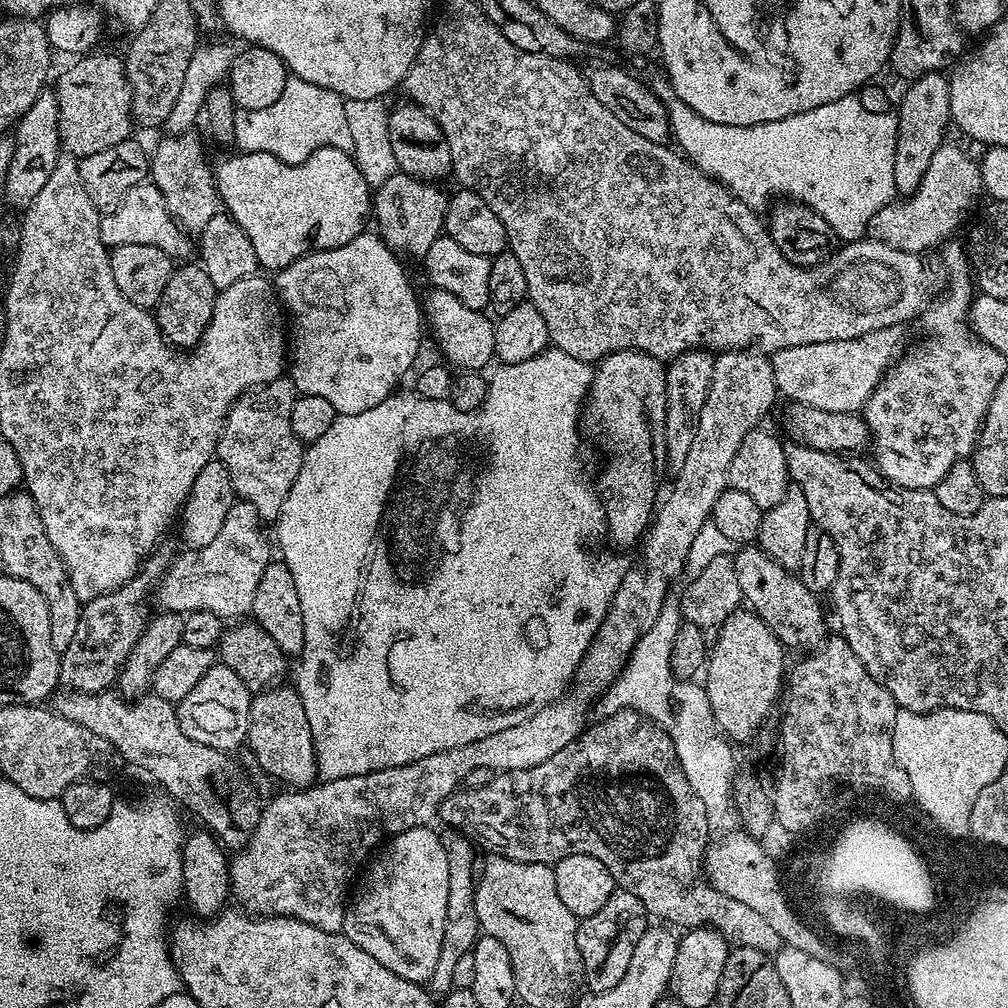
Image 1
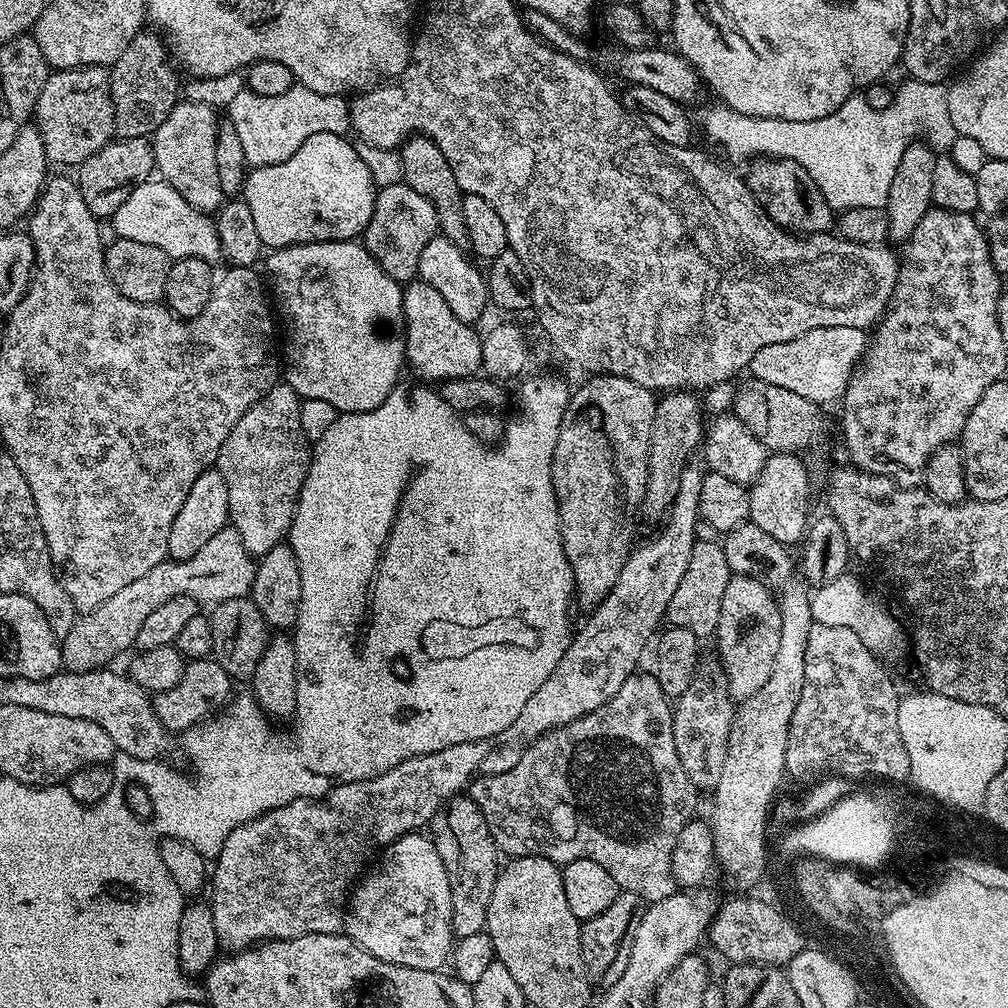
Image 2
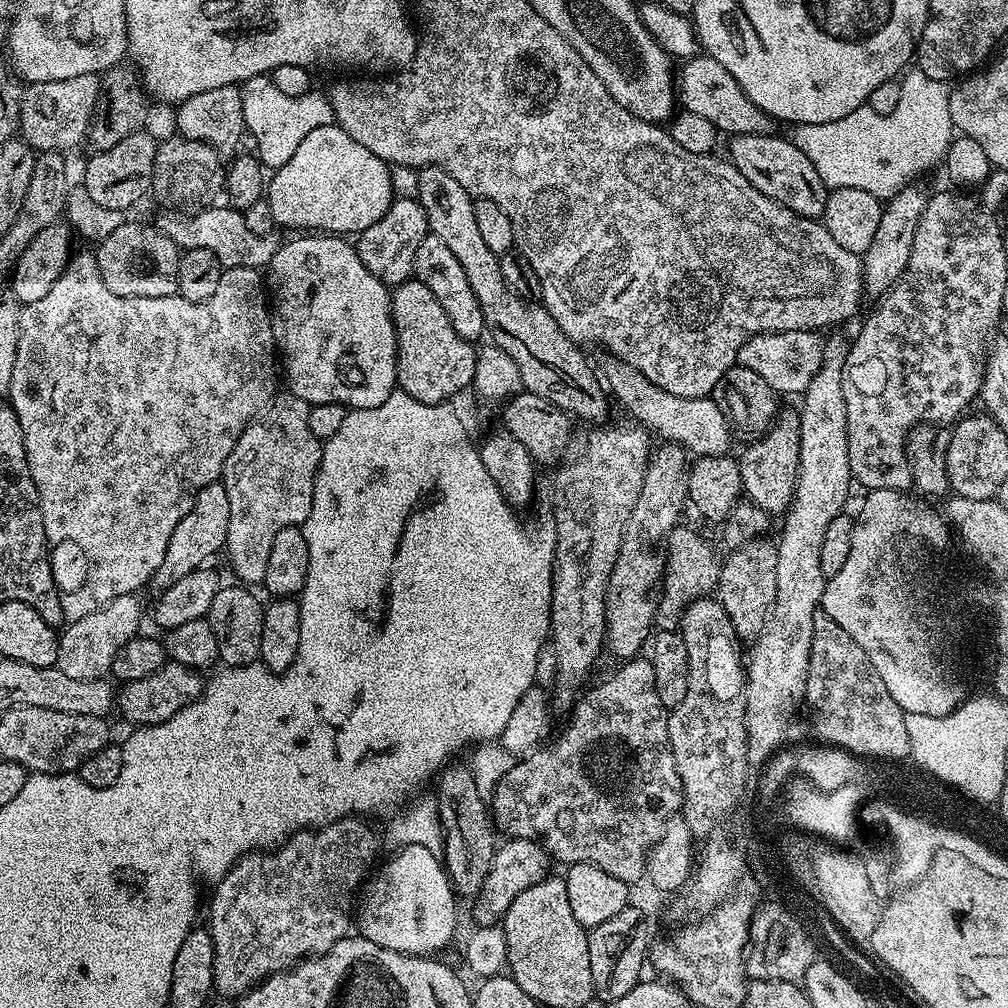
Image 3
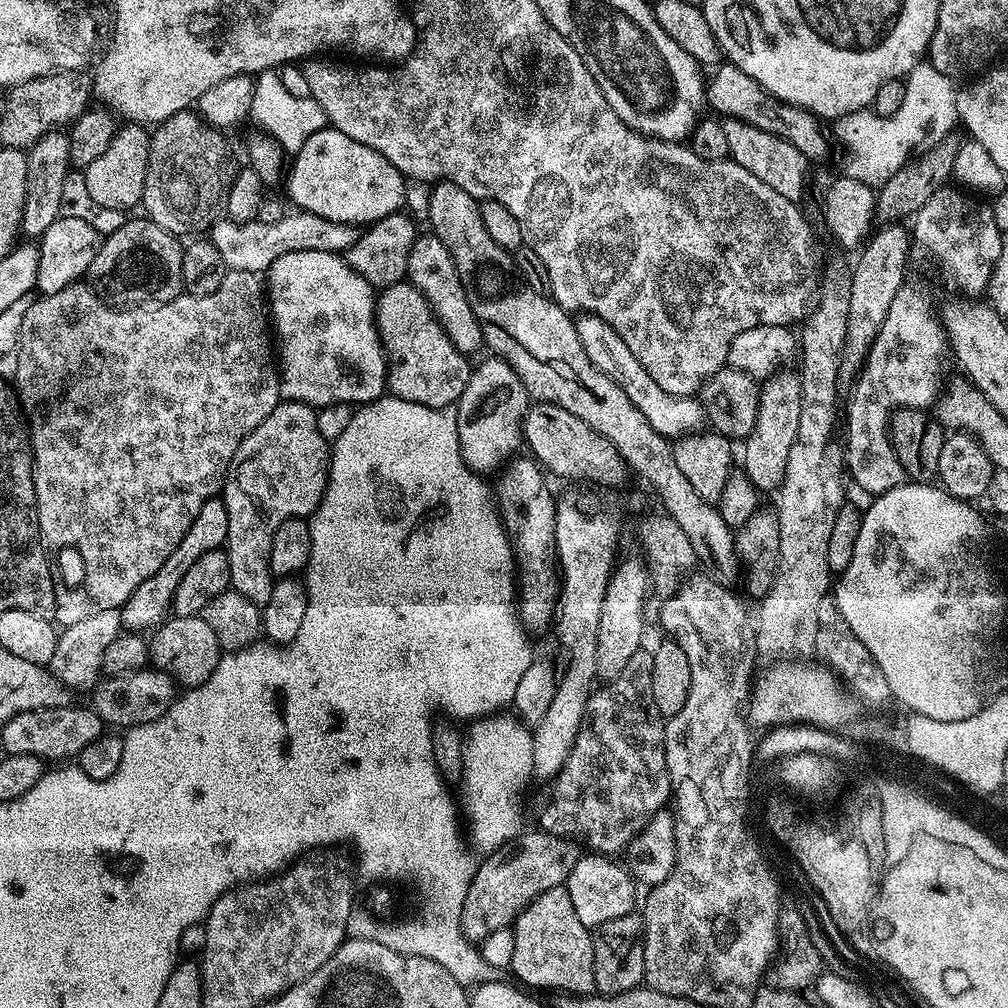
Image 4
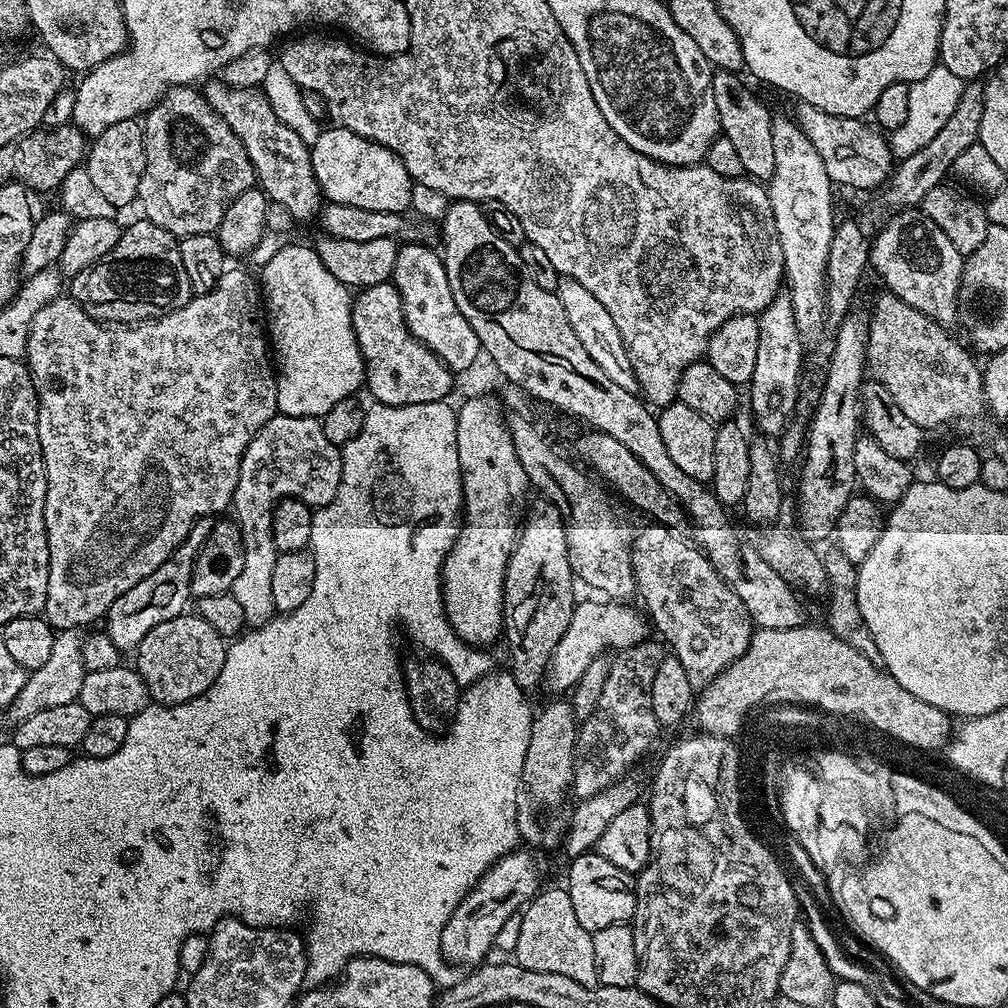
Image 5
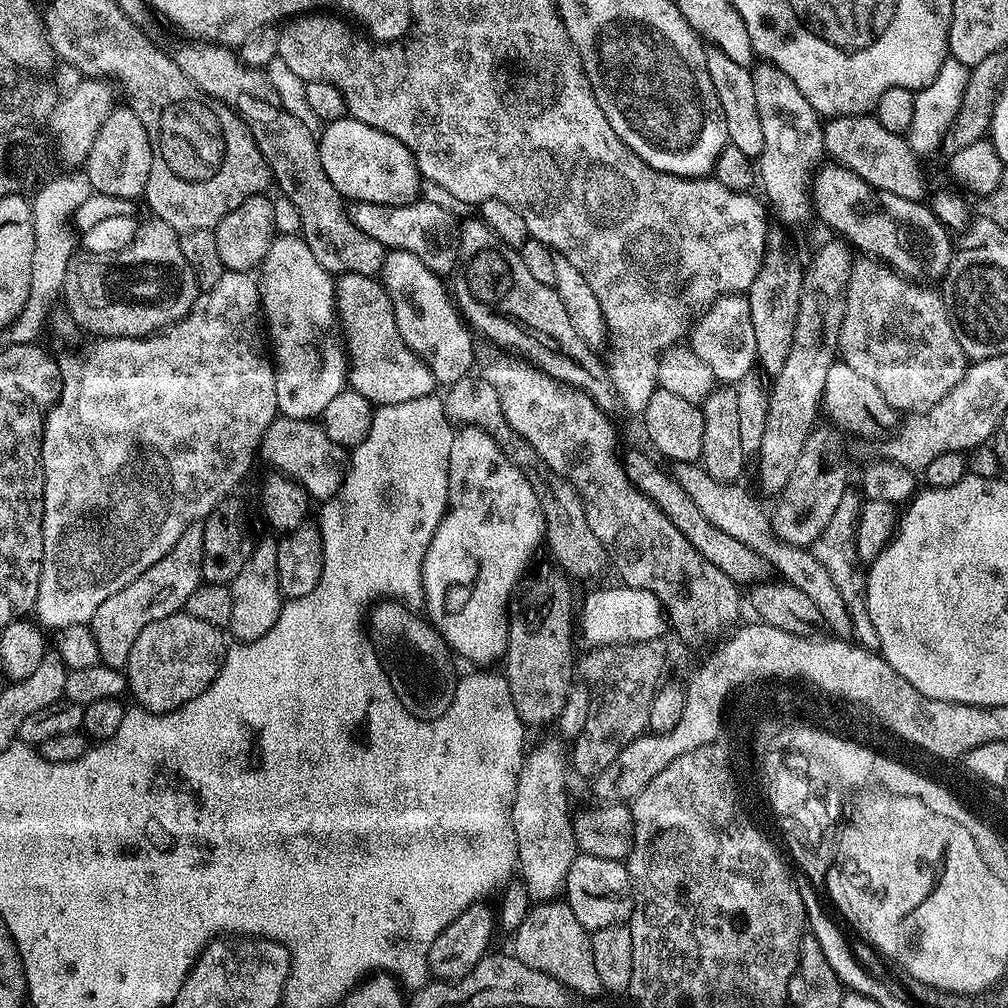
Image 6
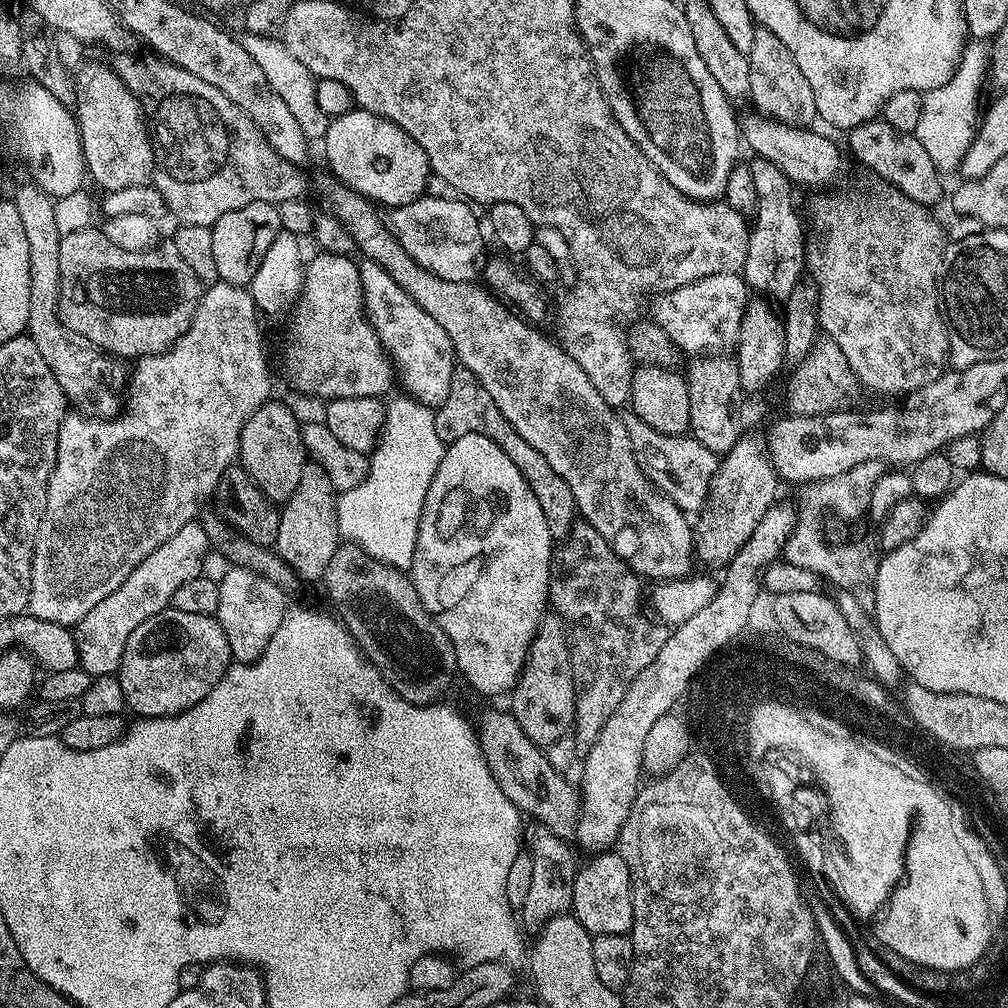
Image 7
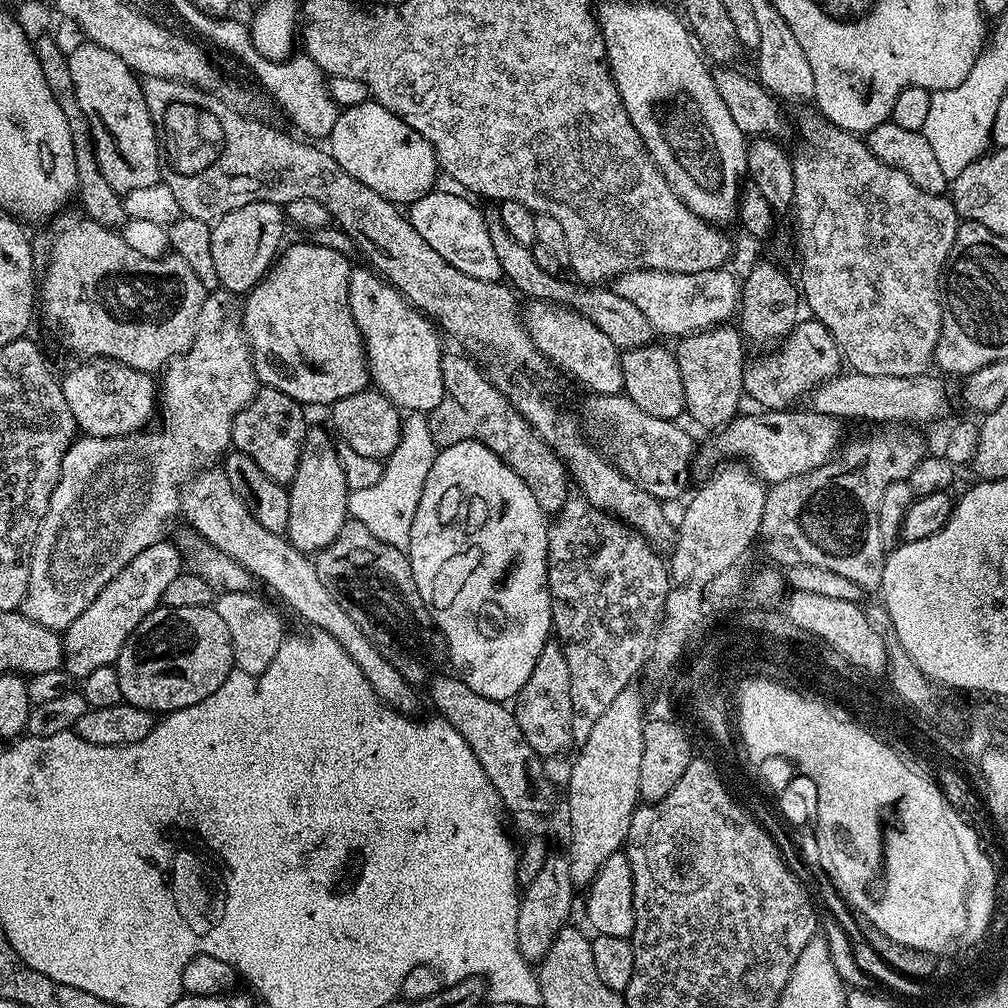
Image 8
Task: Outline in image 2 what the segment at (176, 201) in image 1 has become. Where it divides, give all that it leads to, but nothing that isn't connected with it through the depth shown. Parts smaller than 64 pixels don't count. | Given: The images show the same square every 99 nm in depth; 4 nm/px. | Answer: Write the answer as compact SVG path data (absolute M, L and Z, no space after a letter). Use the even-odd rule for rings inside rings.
M184 98L176 103L166 122L162 122L162 126L158 126L158 130L150 137L159 179L174 186L174 190L178 190L178 194L182 194L190 206L209 214L215 213L226 200L222 186L218 183L218 165L214 163L220 122L217 109Z

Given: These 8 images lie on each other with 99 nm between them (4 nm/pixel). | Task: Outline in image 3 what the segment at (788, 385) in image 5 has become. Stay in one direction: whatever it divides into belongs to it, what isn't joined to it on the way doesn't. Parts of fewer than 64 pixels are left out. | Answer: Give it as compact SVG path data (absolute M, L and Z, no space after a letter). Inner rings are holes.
M795 407L777 415L766 435L751 441L748 448L738 456L740 486L743 495L757 504L763 512L783 514L788 511L794 498L798 478L798 450L802 446L800 437L800 414Z

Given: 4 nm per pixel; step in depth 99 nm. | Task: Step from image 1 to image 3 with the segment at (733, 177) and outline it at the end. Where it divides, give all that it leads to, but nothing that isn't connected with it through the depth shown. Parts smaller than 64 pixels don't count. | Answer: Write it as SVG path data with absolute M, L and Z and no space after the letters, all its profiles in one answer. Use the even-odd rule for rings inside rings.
M908 70L903 73L900 80L900 89L902 90L902 98L898 98L898 106L894 106L894 110L890 110L890 114L885 116L874 114L874 110L870 110L865 106L854 110L854 114L846 114L846 118L838 118L838 122L802 124L795 129L794 143L798 146L798 150L802 150L806 154L806 158L810 158L810 162L814 162L814 170L818 170L818 178L822 178L825 188L833 190L840 187L850 187L855 190L866 190L867 194L872 194L874 198L886 202L891 196L898 194L898 190L902 190L905 184L915 181L919 172L924 172L927 168L934 167L935 164L937 167L943 161L944 155L948 152L948 147L952 145L954 139L954 129L950 118L950 98L948 97L949 85L945 81L930 78L918 70Z

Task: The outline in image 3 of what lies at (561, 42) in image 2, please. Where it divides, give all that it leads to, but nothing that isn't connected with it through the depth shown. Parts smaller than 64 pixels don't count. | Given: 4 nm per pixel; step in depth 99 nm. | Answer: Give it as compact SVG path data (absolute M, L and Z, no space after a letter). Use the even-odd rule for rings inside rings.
M697 54L692 59L683 61L679 65L674 83L679 107L683 111L698 114L709 122L714 122L717 133L728 132L729 137L742 134L767 136L777 131L777 121L767 116L758 106L754 106L754 102L750 102L750 98L734 76L710 55Z

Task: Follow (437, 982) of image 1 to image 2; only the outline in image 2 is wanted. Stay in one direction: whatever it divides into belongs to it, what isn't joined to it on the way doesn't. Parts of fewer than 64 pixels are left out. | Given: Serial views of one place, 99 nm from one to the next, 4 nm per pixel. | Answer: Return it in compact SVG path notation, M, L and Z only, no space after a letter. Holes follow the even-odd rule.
M457 794L446 801L443 808L437 810L430 825L430 839L438 850L438 858L442 858L442 866L446 866L446 878L450 878L453 937L464 939L483 933L488 922L490 894L494 894L496 877L499 876L502 867L502 853L490 834L490 826L486 826L482 810L478 810L471 795Z

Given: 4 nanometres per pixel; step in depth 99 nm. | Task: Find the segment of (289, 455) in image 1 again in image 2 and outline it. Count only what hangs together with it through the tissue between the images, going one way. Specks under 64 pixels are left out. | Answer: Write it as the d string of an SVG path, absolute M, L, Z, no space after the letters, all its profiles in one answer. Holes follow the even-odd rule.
M278 382L257 404L250 406L250 410L242 414L242 418L238 418L234 430L230 430L220 451L218 467L222 478L226 478L226 490L230 494L228 518L231 527L236 529L238 538L242 538L242 546L246 546L253 558L274 550L274 546L281 544L292 529L296 503L312 461L310 442L302 434L302 426L298 422L301 399L287 382Z

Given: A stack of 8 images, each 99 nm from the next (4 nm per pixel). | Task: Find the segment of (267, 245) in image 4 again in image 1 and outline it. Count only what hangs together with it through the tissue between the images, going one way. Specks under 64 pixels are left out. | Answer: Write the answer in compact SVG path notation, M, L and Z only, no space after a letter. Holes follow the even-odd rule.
M145 182L134 186L122 202L112 212L103 213L100 217L100 237L109 249L118 246L158 246L167 256L188 258L194 252L194 240L166 210L166 198L157 190L156 185Z

